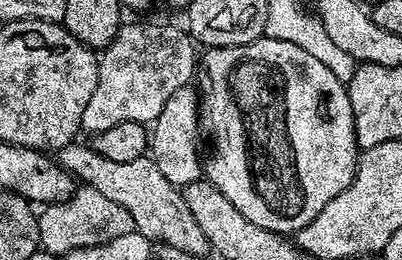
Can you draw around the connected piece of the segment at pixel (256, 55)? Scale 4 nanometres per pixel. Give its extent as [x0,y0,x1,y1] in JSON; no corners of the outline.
[198,37,358,235]

